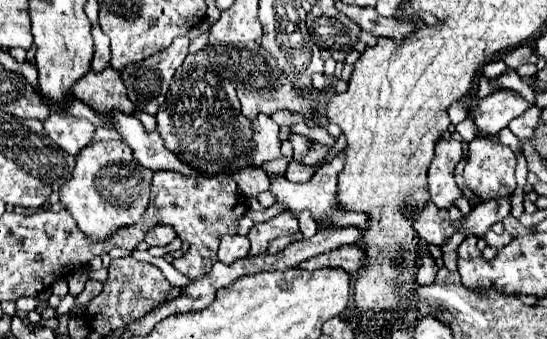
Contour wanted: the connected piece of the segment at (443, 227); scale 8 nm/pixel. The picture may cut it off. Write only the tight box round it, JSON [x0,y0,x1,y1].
[415,202,463,246]

